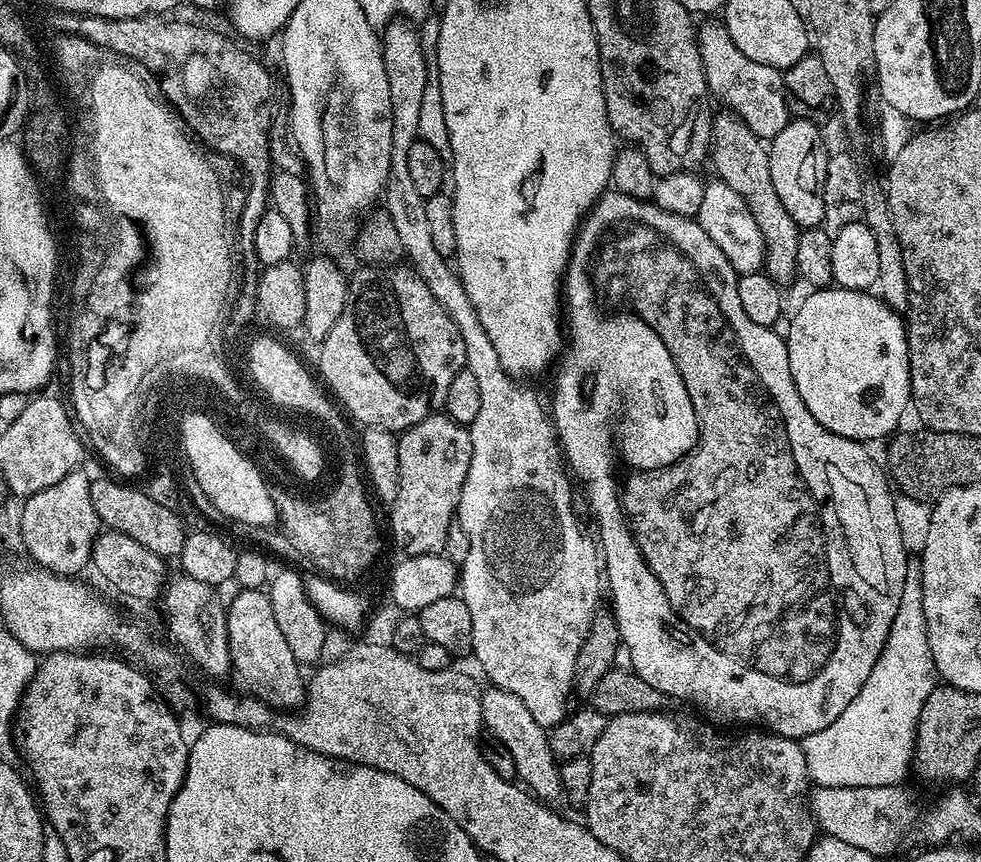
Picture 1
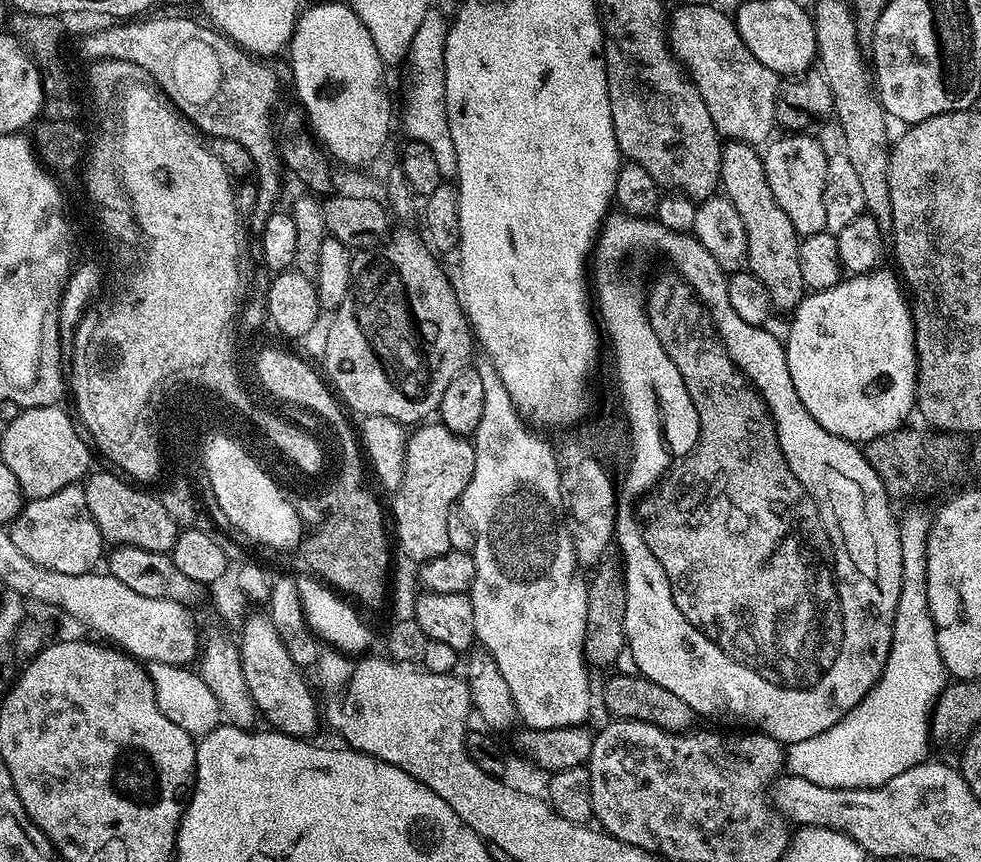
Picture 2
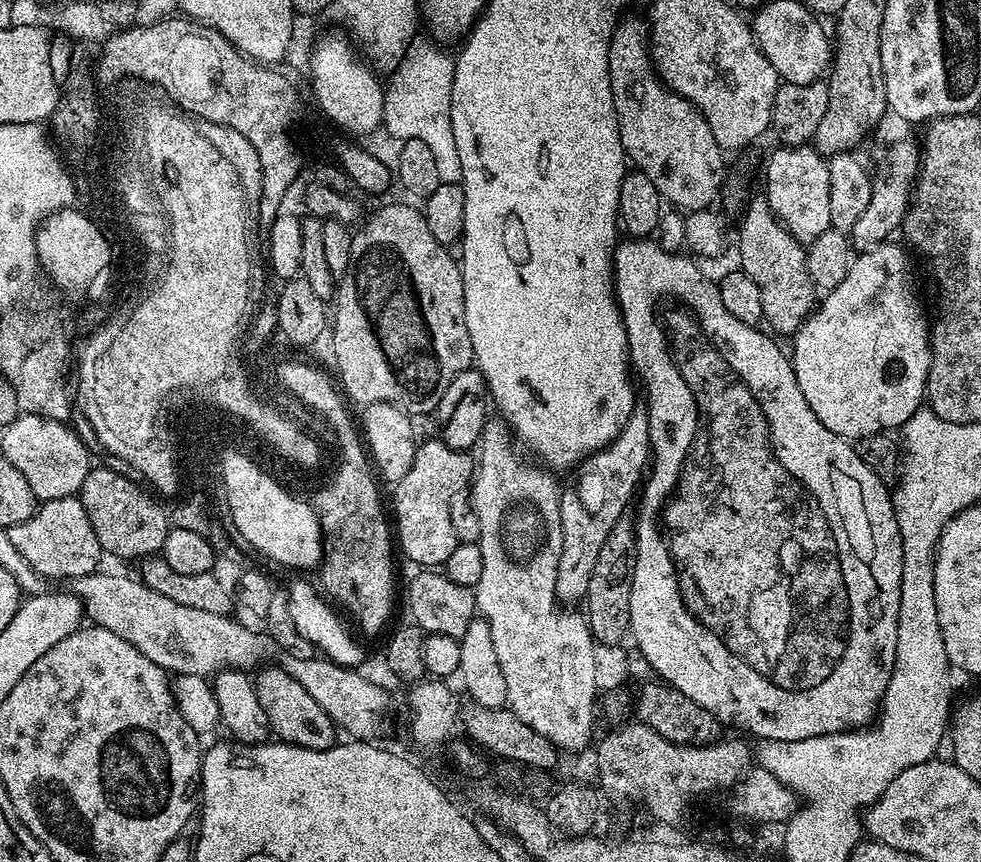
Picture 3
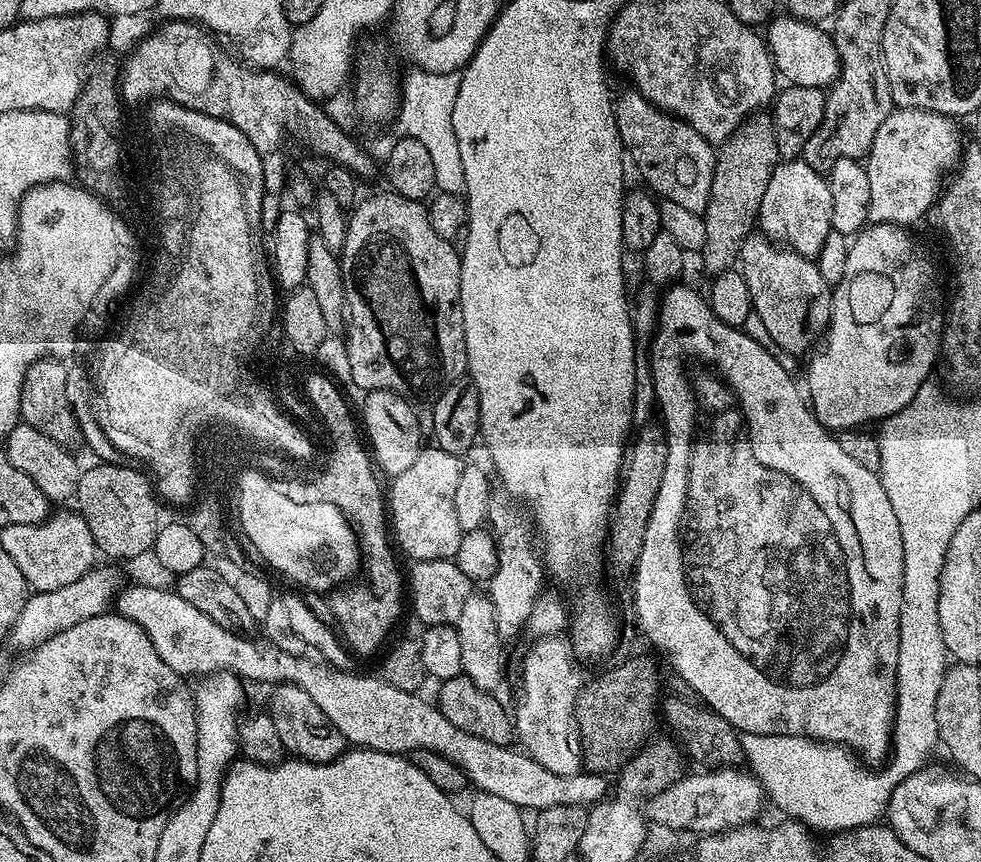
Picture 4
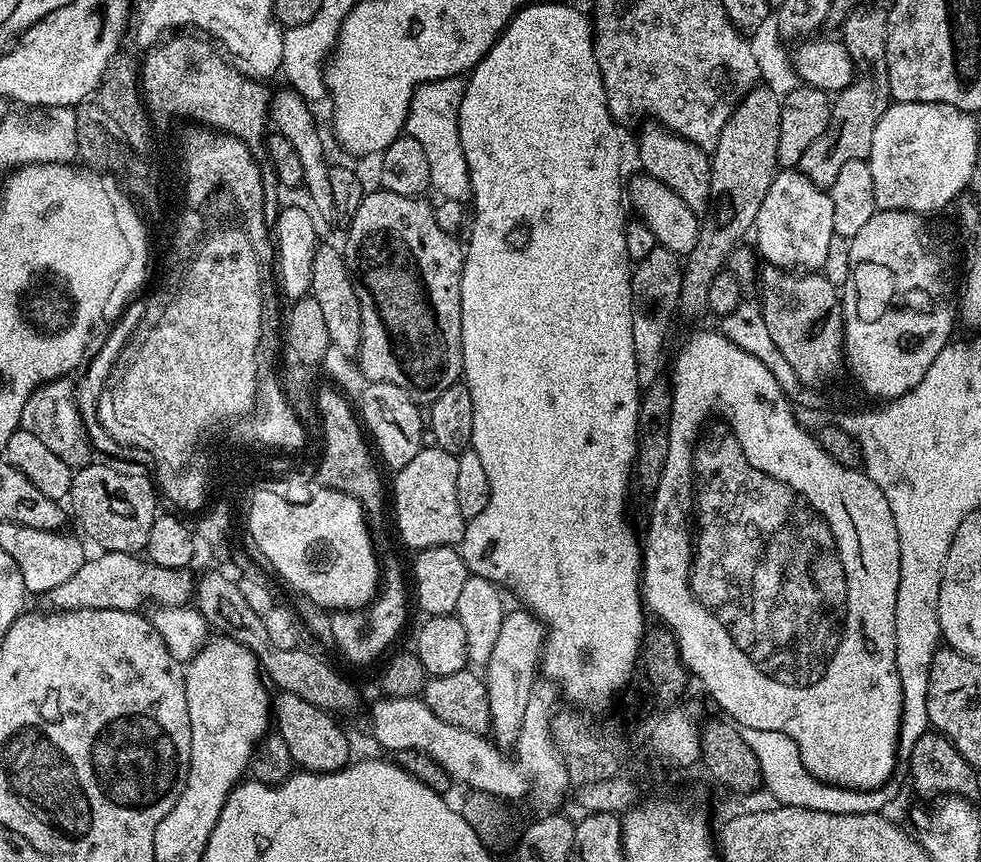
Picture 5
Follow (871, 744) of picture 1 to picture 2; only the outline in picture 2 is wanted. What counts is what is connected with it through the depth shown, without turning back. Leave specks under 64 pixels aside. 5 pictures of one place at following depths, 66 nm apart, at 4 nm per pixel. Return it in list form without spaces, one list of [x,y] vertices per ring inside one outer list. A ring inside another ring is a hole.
[[[912,512],[905,520],[901,519],[899,521],[899,526],[900,541],[902,542],[902,590],[898,594],[898,606],[894,614],[890,654],[886,658],[886,666],[882,670],[878,682],[866,694],[866,698],[862,698],[862,702],[858,702],[858,706],[851,708],[839,722],[834,726],[830,726],[830,730],[822,730],[822,734],[814,734],[805,740],[788,744],[786,748],[787,771],[793,776],[805,776],[806,779],[810,782],[814,782],[818,786],[824,786],[826,788],[877,788],[886,782],[890,782],[890,778],[898,778],[898,774],[902,774],[902,770],[910,770],[910,766],[918,766],[919,764],[925,763],[926,757],[929,755],[927,752],[928,744],[930,745],[932,707],[934,707],[936,700],[940,697],[940,692],[943,690],[944,685],[949,683],[950,680],[948,669],[944,667],[942,654],[938,650],[938,634],[934,626],[934,618],[930,614],[930,598],[926,594],[926,562],[928,561],[928,529],[930,527],[930,520],[927,515],[924,517],[919,516],[916,512]]]

